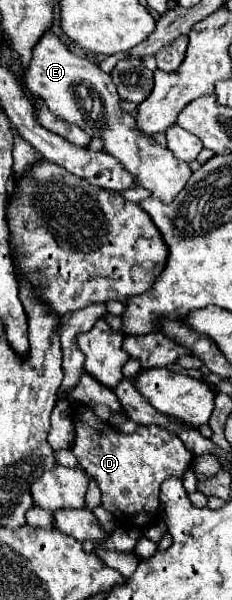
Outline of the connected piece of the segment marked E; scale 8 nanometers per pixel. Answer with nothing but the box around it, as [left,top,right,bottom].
[20,33,192,203]

